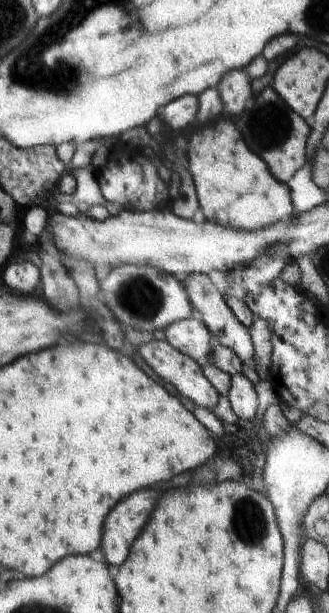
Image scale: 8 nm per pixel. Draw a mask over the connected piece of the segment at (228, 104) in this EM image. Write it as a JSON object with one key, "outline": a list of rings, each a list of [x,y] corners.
{"outline":[[[242,69],[230,70],[224,74],[217,86],[223,105],[223,111],[228,116],[240,116],[246,108],[248,98],[252,96],[251,80]]]}

